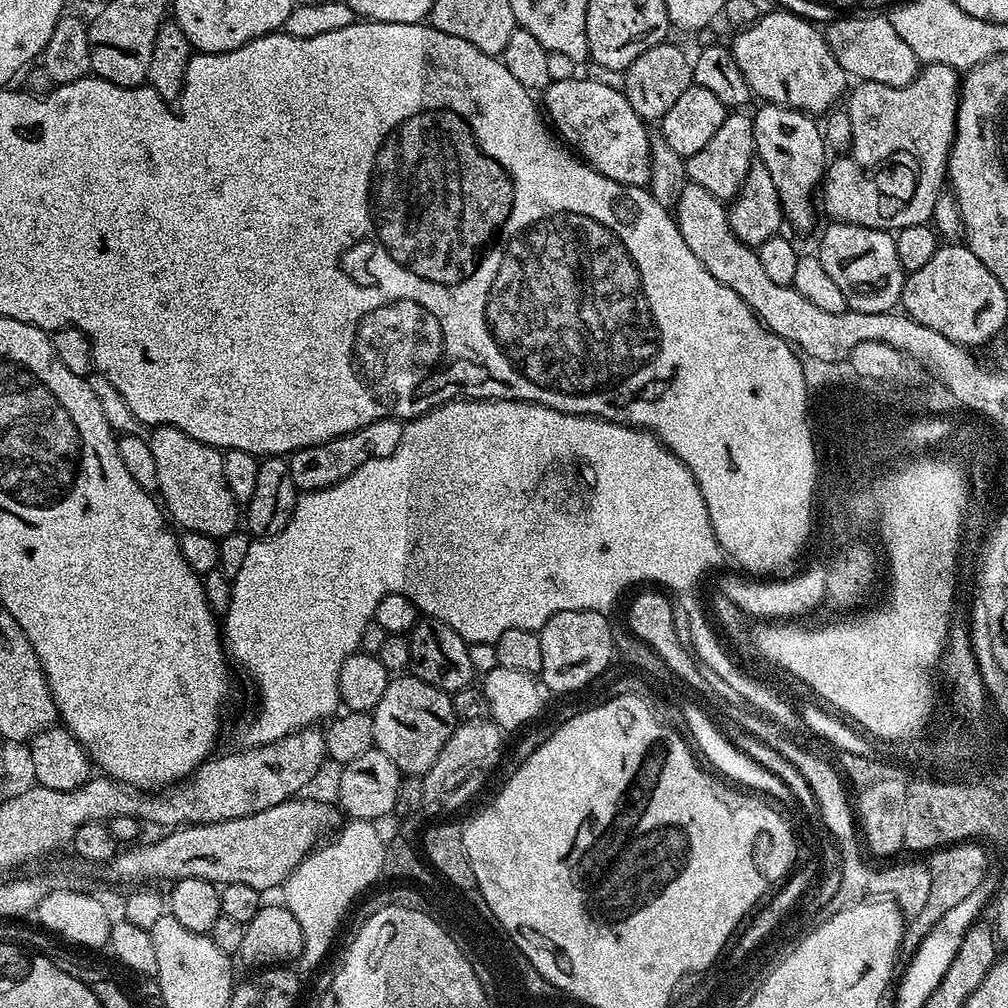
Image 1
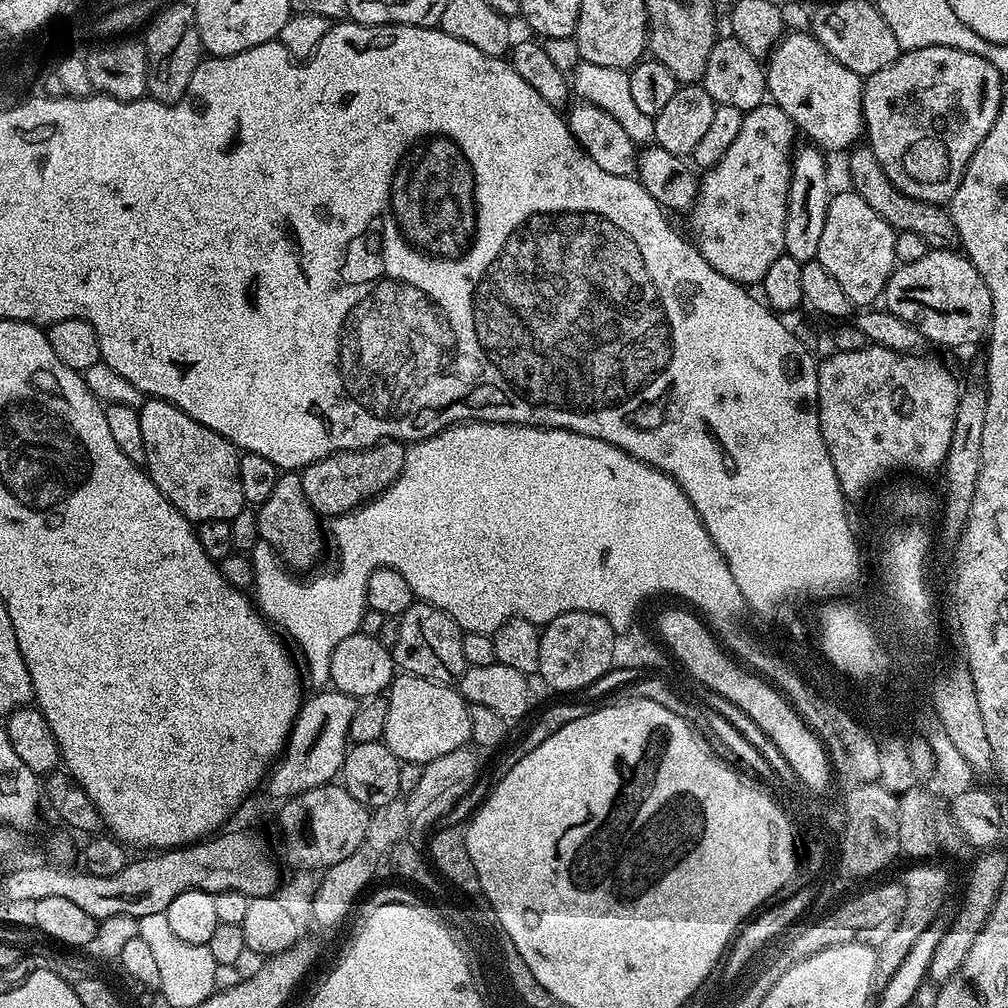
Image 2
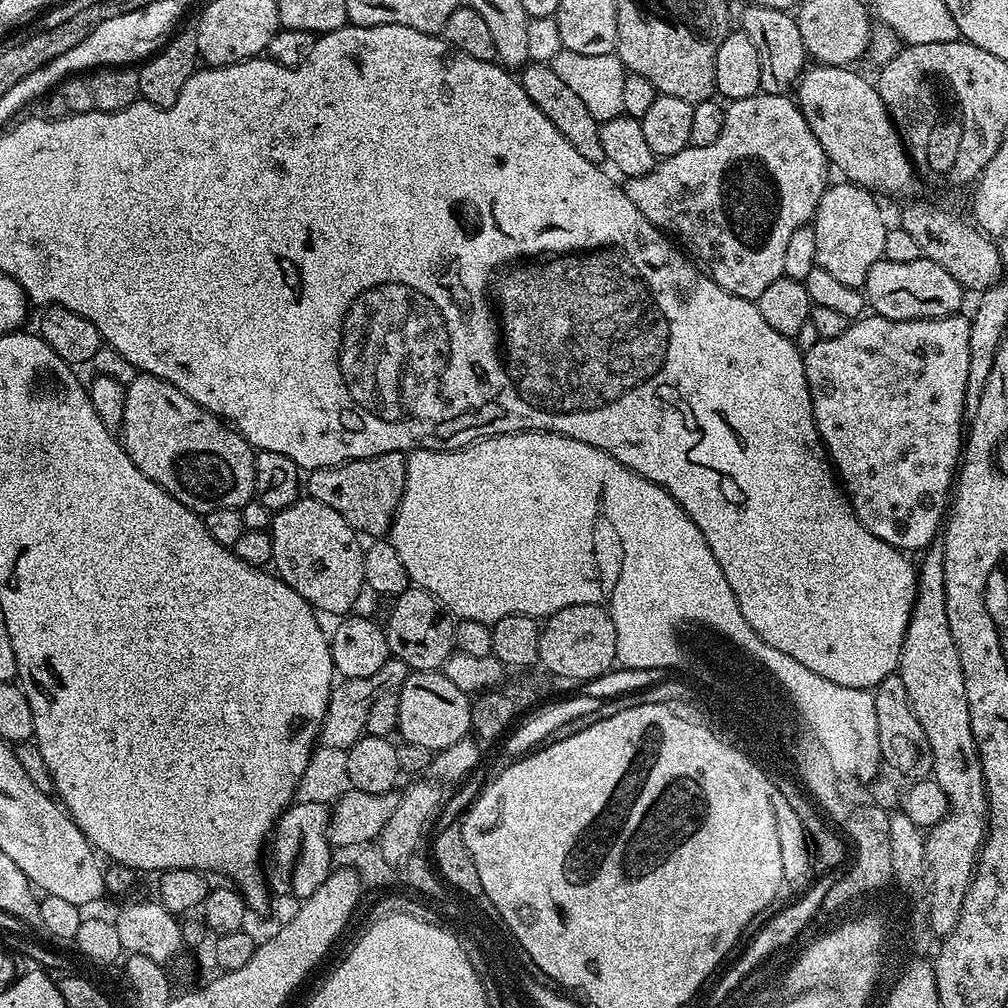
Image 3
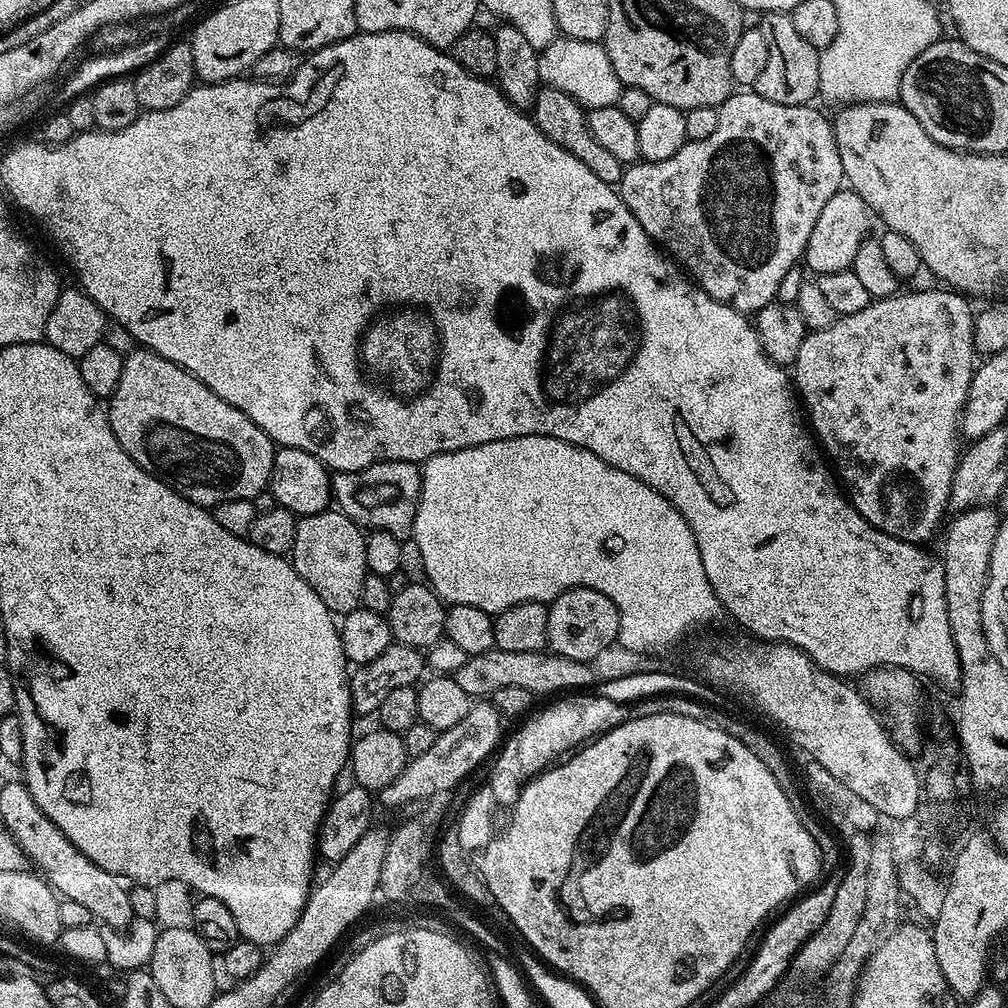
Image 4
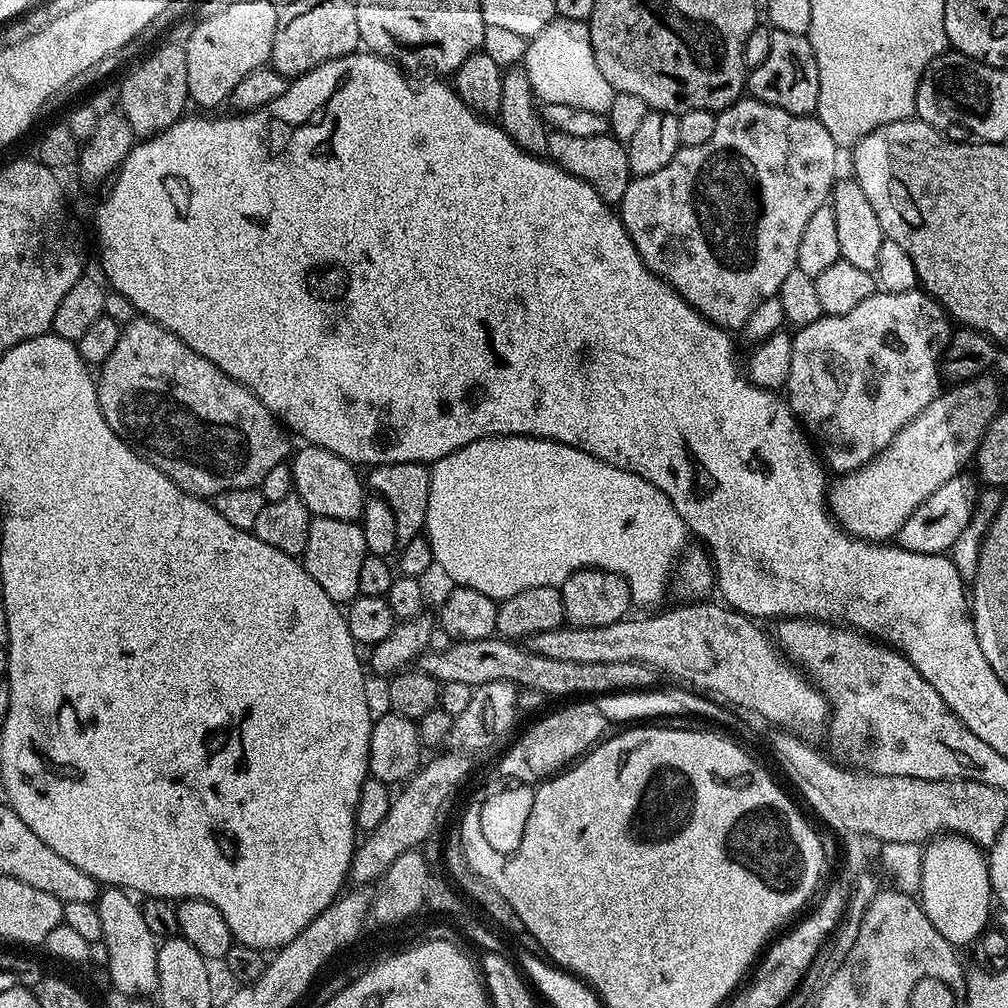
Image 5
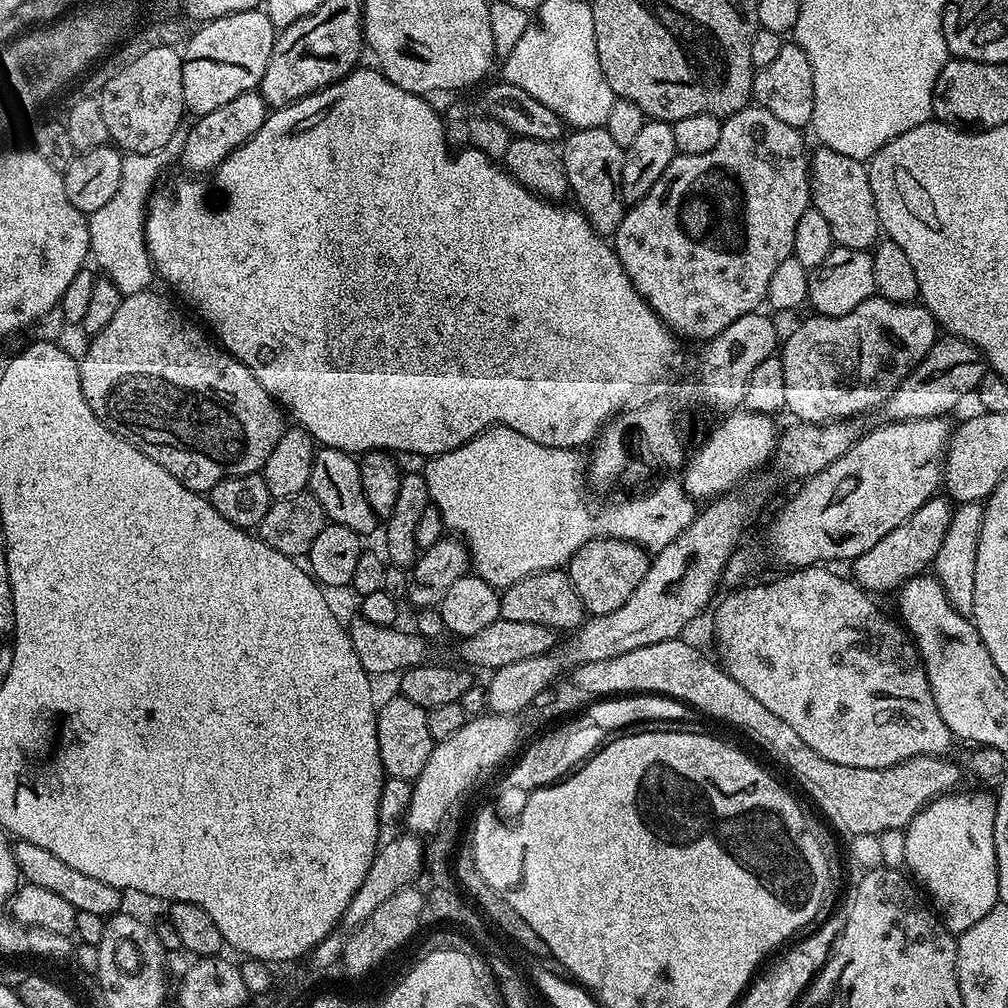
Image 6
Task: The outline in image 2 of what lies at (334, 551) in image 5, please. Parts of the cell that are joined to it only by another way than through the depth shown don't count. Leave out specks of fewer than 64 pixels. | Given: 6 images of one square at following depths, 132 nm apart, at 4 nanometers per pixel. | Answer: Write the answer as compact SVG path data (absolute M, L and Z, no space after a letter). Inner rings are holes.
M288 470L277 475L270 498L266 498L266 502L259 505L256 521L260 531L260 540L270 545L285 565L296 564L295 571L300 574L309 571L307 568L315 562L316 555L320 552L320 523L322 520L312 509L308 499L304 497L295 471Z

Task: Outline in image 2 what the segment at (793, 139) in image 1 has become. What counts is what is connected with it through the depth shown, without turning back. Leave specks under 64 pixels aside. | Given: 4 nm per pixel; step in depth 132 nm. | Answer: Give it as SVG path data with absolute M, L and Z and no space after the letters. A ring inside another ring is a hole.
M799 145L793 151L786 224L783 227L784 253L800 263L808 263L815 259L818 252L819 239L822 238L826 210L830 199L828 174L824 160L826 159L825 155L815 145L805 145Z

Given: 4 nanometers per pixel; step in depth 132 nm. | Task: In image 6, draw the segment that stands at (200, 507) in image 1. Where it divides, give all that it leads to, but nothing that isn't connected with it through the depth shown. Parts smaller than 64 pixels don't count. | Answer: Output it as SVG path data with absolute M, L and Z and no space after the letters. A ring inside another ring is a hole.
M149 290L123 297L114 318L110 318L110 323L98 335L89 339L88 349L85 350L84 356L78 360L82 394L92 413L111 432L130 441L135 448L140 448L142 454L154 458L154 462L158 462L158 466L170 470L170 474L174 474L174 478L178 478L178 482L182 482L182 486L201 494L211 492L214 486L218 486L218 482L222 482L228 476L241 476L251 472L259 473L263 469L266 458L270 458L270 450L274 450L274 446L278 446L286 427L280 405L264 389L262 382L258 382L258 378L254 378L254 374L250 374L250 370L242 361L224 351L219 343L213 342L207 335L205 336L170 301L163 300L155 290Z

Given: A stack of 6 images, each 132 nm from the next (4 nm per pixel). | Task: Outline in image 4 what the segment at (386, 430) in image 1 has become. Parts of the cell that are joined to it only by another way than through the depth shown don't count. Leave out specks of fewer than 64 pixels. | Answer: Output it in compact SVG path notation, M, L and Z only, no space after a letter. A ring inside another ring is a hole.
M383 460L366 466L357 472L338 472L332 476L332 498L335 507L347 514L361 529L373 532L389 532L401 538L411 537L416 511L420 505L422 490L422 468L414 462Z

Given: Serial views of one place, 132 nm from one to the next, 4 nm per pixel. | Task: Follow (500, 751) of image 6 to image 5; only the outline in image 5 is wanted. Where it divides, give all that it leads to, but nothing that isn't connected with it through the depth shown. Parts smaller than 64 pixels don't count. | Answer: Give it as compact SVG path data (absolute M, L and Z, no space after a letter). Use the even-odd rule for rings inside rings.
M448 752L446 756L436 756L425 763L412 779L407 781L393 795L392 805L381 824L359 841L356 854L352 858L351 883L366 886L370 880L379 881L384 872L399 855L412 849L419 849L433 834L436 819L444 808L444 803L456 792L456 787L468 776L469 757L456 752Z

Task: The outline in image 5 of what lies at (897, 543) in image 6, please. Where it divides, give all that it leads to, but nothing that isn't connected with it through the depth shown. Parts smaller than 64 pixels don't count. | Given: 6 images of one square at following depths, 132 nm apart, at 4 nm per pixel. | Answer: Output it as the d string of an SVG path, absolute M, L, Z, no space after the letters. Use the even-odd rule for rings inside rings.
M967 471L959 472L957 476L950 478L950 482L938 486L938 490L934 490L934 494L930 494L930 498L926 498L926 502L922 502L922 506L918 506L918 510L914 510L910 518L906 518L898 533L899 547L935 556L951 553L954 542L958 542L962 530L966 530L976 509L976 500L981 494L981 489L976 488L977 477L968 475Z

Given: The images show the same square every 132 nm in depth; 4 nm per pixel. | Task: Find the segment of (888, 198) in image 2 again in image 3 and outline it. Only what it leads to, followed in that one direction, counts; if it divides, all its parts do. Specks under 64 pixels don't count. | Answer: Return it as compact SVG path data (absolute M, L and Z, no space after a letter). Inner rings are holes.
M908 204L901 210L898 224L906 230L906 234L912 235L914 242L918 242L923 259L942 266L942 270L946 270L946 274L950 274L961 288L979 294L1001 279L1000 271L1005 271L1006 266L1000 261L997 241L965 220L959 220L946 209L935 208L932 204Z

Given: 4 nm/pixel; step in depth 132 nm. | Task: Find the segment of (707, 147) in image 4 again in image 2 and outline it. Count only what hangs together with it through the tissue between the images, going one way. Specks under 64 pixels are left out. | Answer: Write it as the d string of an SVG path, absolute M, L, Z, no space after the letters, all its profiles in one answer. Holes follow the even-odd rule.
M771 102L759 104L754 110L744 113L744 121L734 137L734 142L730 142L730 150L726 150L720 161L699 177L698 195L690 212L691 239L702 258L706 258L708 265L736 284L759 285L766 270L770 270L774 263L774 258L785 255L783 227L786 224L796 136L798 137L798 129L786 114L786 110Z

